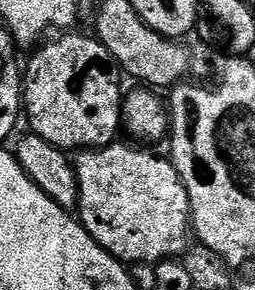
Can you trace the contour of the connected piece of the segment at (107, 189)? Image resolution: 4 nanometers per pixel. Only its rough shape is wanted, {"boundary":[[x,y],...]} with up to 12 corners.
{"boundary":[[167,157],[75,159],[78,217],[125,264],[179,259],[192,209]]}

